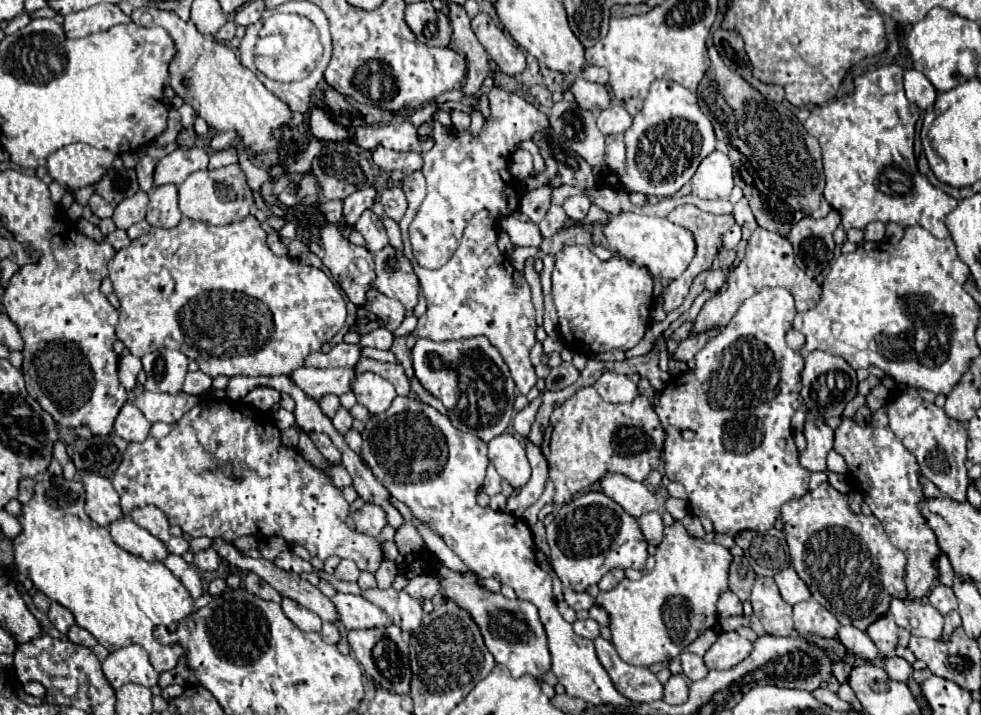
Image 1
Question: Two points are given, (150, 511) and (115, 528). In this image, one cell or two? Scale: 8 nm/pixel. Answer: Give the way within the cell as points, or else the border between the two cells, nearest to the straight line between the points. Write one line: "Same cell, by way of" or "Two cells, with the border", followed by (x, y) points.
Two cells, with the border (129, 516), (138, 526), (145, 528), (152, 536), (156, 536), (156, 538), (165, 543)

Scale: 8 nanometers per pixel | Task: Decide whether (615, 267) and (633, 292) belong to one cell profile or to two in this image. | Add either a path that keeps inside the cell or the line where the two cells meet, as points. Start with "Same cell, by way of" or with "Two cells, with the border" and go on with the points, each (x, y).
Same cell, by way of (624, 273), (631, 287)

